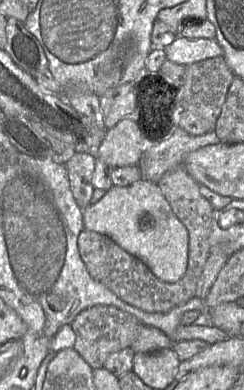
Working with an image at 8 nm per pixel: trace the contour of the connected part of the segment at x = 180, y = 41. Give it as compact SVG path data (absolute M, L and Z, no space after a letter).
M177 36L164 51L167 60L184 66L223 55L216 39L186 39L181 36Z

